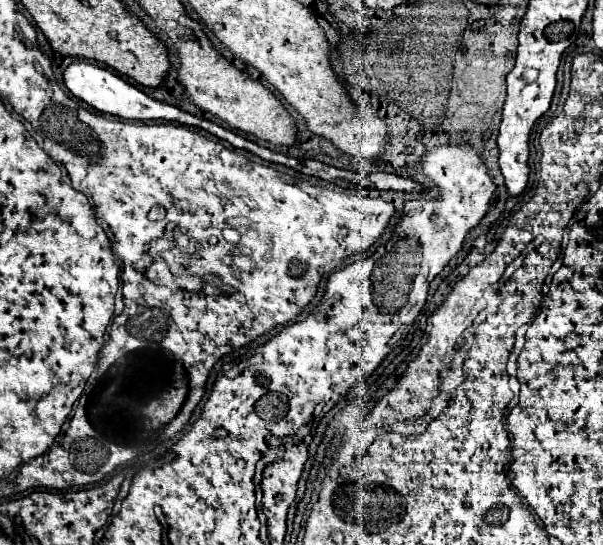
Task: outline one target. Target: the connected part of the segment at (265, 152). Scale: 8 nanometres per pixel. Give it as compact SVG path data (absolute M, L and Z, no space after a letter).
M80 61L80 63L72 63L66 71L64 71L64 83L66 87L72 91L72 95L76 95L78 99L82 99L84 103L88 103L90 107L94 107L96 111L102 111L102 113L108 113L108 115L116 115L116 117L122 117L122 119L136 119L136 121L156 121L156 119L166 119L166 121L176 121L180 125L188 125L188 127L198 127L198 129L204 129L212 135L216 135L218 139L222 141L228 141L232 147L238 147L238 149L246 149L250 153L254 153L256 157L264 159L264 161L270 161L270 163L280 163L280 165L286 165L286 167L292 167L296 171L300 171L300 163L292 157L286 157L282 153L276 153L276 151L270 151L268 147L262 147L254 141L248 141L240 135L236 135L234 131L230 129L224 129L212 121L206 121L206 119L198 119L174 105L168 105L168 103L162 103L162 101L156 101L152 97L148 97L146 93L142 93L140 89L136 89L134 85L126 83L122 77L114 75L112 71L104 69L104 67L98 67L98 65L92 65L88 61Z

